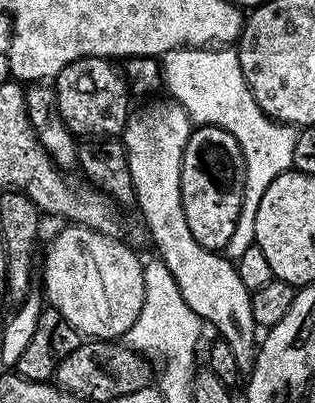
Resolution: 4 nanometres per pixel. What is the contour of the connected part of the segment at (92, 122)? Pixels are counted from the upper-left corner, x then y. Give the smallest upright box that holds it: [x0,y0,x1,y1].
[53,57,131,137]

